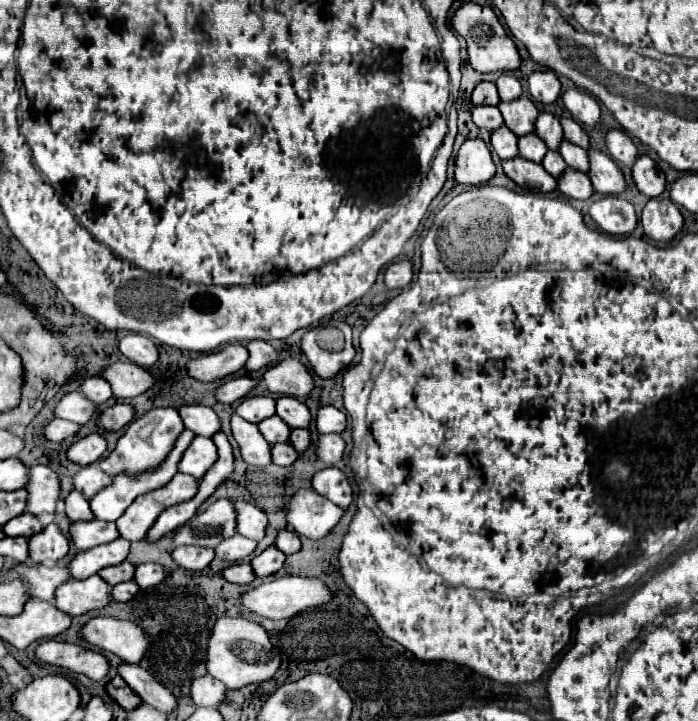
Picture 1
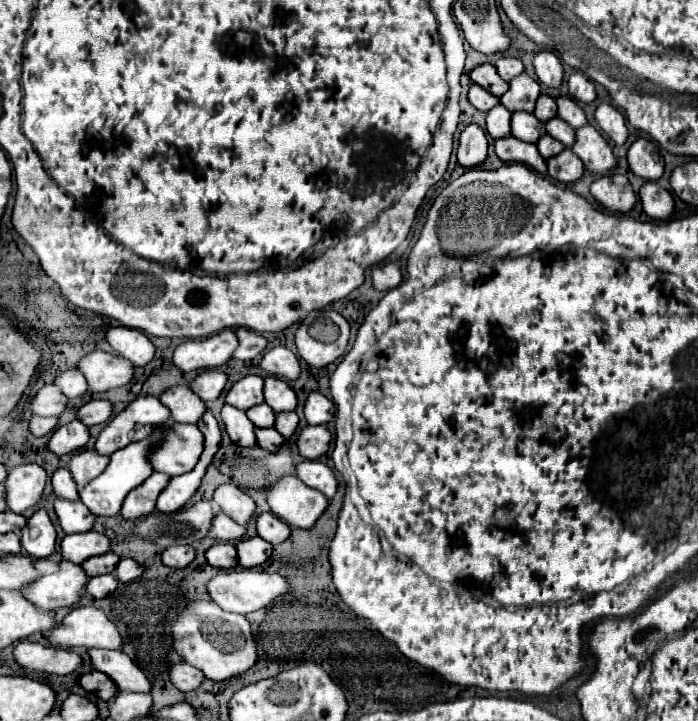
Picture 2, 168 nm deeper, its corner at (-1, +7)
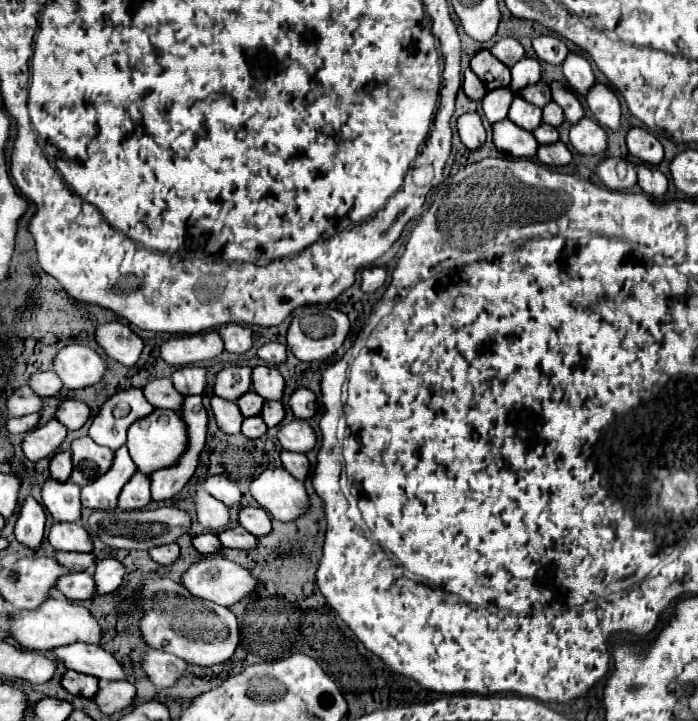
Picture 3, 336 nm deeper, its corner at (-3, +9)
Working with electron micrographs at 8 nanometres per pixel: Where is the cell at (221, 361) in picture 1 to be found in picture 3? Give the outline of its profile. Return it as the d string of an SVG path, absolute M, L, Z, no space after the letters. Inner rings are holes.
M215 330L191 336L175 336L161 344L161 358L171 366L211 360L223 352L223 340Z

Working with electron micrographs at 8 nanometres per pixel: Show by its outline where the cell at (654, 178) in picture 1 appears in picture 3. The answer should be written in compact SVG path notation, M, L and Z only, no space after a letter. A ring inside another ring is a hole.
M631 128L627 132L627 148L629 152L645 164L659 164L663 160L661 142L645 128Z

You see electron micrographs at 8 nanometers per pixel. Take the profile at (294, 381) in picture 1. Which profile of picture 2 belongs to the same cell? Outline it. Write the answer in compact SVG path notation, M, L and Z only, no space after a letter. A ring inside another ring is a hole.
M277 346L265 352L263 360L261 360L261 368L275 378L281 378L285 382L293 382L299 378L301 374L301 364L299 358L295 356L295 352L291 352L285 346Z

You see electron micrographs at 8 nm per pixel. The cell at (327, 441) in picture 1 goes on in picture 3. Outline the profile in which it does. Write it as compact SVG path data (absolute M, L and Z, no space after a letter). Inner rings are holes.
M291 420L289 424L281 424L281 428L277 432L277 442L285 450L309 452L315 446L317 436L305 420Z

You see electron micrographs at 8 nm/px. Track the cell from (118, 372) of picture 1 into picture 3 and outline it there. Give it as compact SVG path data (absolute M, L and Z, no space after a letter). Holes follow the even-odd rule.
M69 344L55 354L51 370L61 378L63 388L77 390L97 384L105 372L105 364L89 346Z

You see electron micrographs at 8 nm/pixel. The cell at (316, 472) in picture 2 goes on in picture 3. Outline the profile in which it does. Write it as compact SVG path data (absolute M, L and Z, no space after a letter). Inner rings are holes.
M281 450L279 452L279 458L281 458L281 464L283 468L297 480L305 480L307 474L309 474L309 462L305 458L305 454L299 454L299 452L289 452L289 450Z

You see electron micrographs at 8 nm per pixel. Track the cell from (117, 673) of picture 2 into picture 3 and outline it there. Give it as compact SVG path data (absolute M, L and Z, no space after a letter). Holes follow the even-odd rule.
M73 642L51 650L53 658L63 662L65 670L75 670L81 674L95 676L99 680L123 680L125 672L109 652L101 650L99 644Z

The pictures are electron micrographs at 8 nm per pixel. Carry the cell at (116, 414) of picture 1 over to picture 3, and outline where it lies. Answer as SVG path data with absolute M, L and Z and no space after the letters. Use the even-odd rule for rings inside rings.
M63 400L57 406L55 418L61 424L65 424L67 430L79 430L85 424L85 420L89 418L89 406L83 402L77 402L77 400Z

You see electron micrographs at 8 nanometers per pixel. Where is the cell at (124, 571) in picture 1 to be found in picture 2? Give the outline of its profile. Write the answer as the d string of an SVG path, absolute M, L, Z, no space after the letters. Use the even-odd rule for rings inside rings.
M107 552L107 554L101 554L101 556L95 556L95 558L89 558L87 562L83 562L83 570L89 574L89 576L103 576L103 574L111 574L115 570L115 566L119 564L119 556L113 554L113 552Z

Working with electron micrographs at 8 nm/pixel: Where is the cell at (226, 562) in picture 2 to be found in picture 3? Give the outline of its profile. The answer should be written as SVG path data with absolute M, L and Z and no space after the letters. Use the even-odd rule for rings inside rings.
M199 534L199 536L193 536L191 544L201 554L215 554L221 548L221 544L219 544L219 540L217 540L215 534Z

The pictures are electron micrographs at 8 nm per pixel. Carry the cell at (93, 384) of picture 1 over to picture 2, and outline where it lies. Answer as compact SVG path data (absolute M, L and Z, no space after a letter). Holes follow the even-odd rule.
M73 368L73 370L67 370L63 372L55 384L63 390L63 394L67 394L67 398L81 398L89 392L89 386L87 386L87 380L83 376L81 370Z

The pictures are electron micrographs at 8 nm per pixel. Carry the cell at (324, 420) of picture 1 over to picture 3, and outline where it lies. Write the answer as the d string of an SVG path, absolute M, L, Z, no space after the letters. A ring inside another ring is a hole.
M297 388L291 396L289 396L289 406L291 412L295 414L295 418L311 418L317 412L317 404L315 404L315 394L307 388Z

